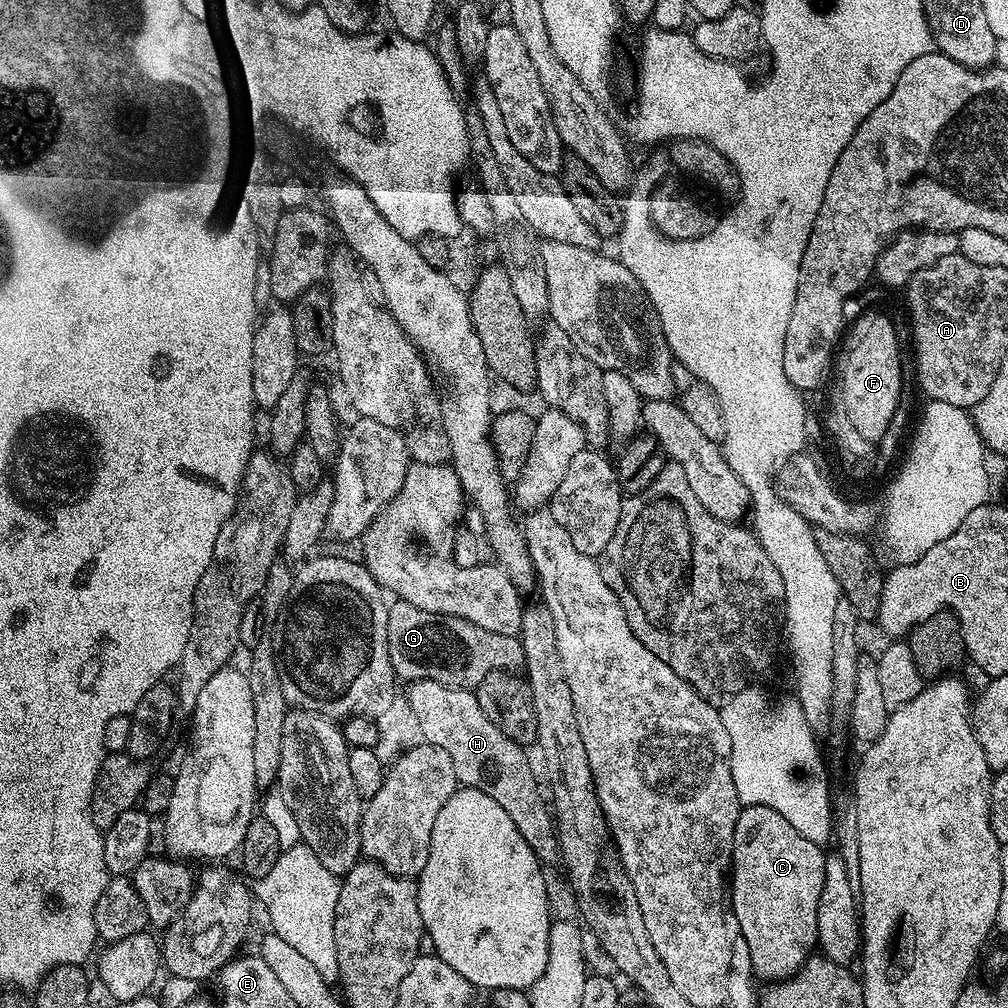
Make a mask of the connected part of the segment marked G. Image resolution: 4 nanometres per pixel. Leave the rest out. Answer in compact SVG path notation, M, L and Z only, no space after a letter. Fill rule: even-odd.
M399 598L393 601L388 604L388 657L401 681L433 680L451 688L471 689L494 670L523 669L519 635L494 634L494 630L482 630L482 626L457 616L430 614Z

